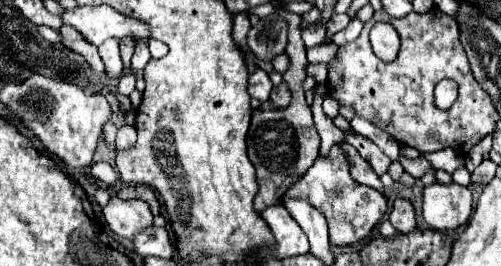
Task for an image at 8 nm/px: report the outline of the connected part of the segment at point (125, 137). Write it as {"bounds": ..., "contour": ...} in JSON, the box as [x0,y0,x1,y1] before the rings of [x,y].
{"bounds":[115,125,137,151],"contour":[[[123,125],[123,127],[117,131],[115,149],[117,149],[117,151],[129,151],[129,149],[133,149],[135,141],[137,141],[135,127],[131,127],[131,125]]]}

